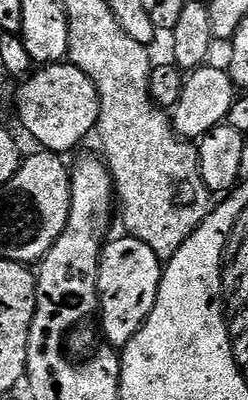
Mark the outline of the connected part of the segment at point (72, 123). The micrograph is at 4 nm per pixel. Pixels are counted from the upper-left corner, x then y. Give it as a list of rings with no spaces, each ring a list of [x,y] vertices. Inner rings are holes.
[[[51,63],[21,82],[18,89],[18,117],[39,141],[43,150],[66,155],[86,136],[95,132],[100,115],[100,99],[92,79],[69,63]]]

